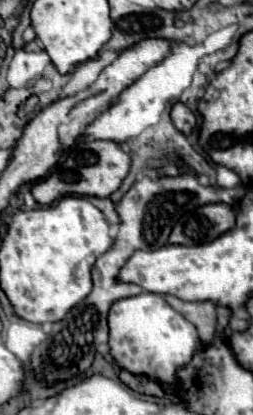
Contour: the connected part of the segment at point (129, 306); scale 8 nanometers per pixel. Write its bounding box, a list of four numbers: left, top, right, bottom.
[109,293,201,391]

